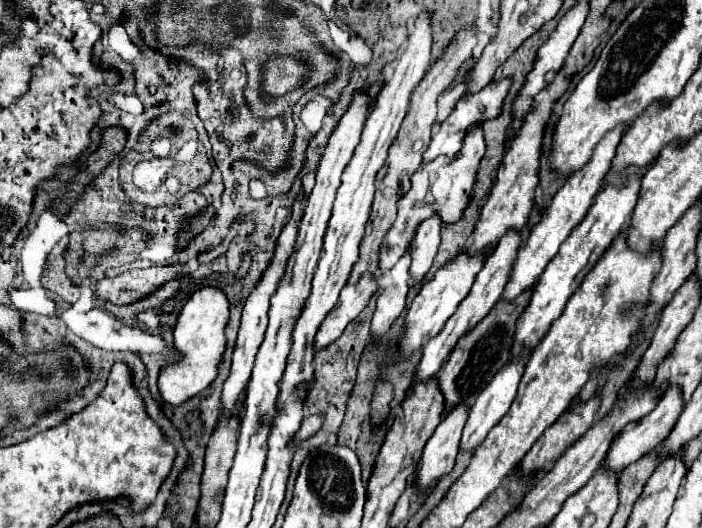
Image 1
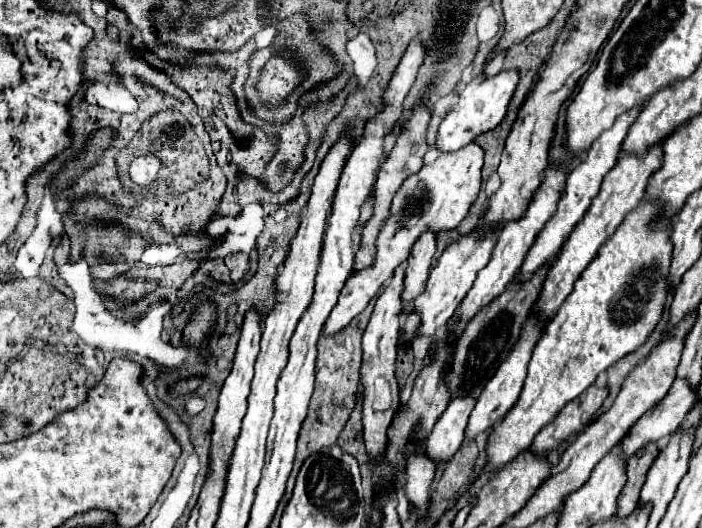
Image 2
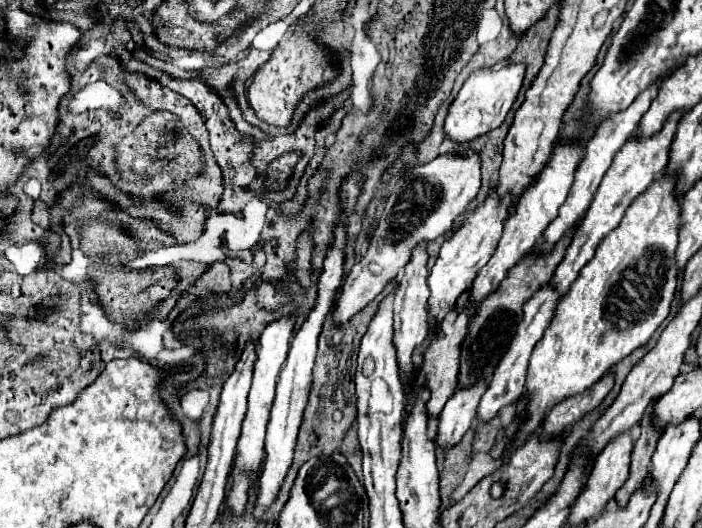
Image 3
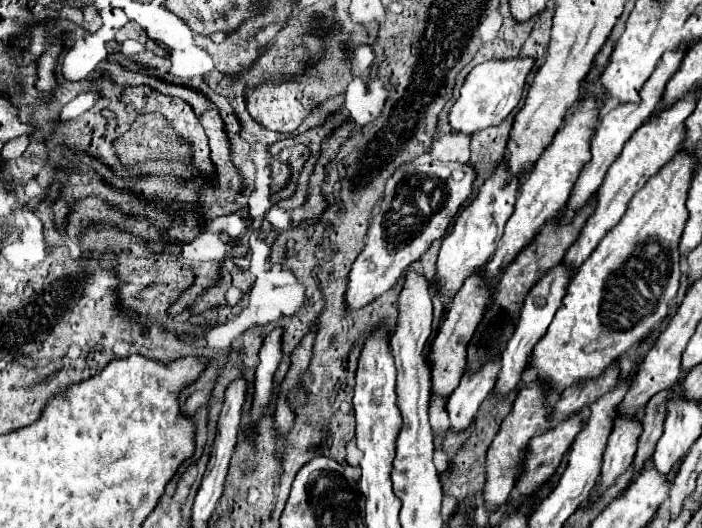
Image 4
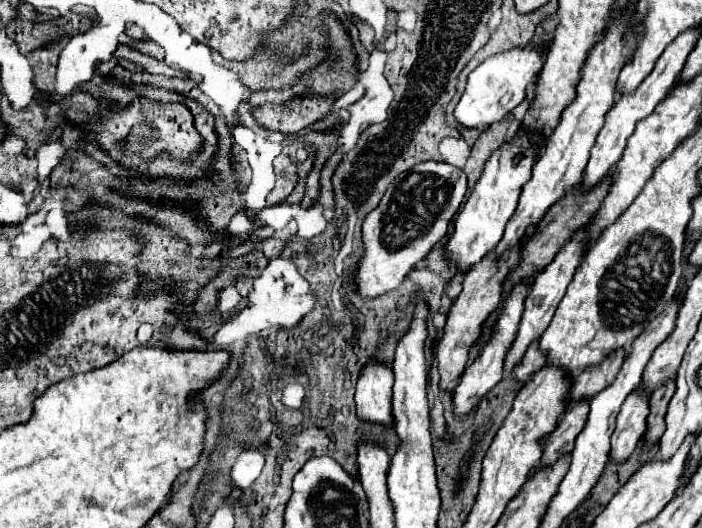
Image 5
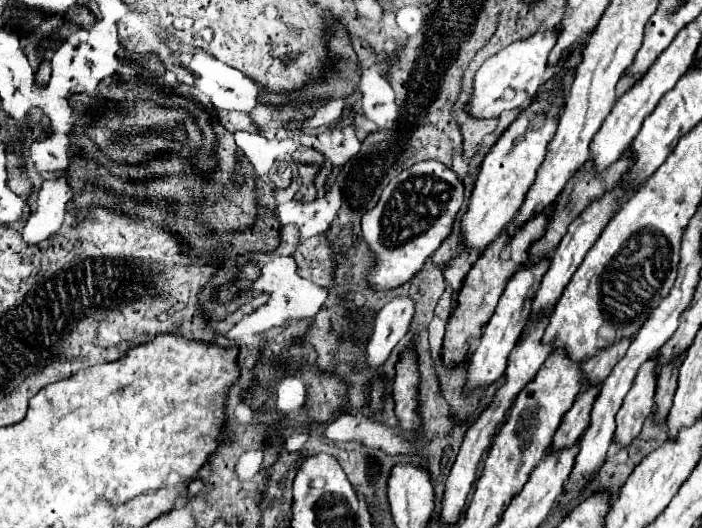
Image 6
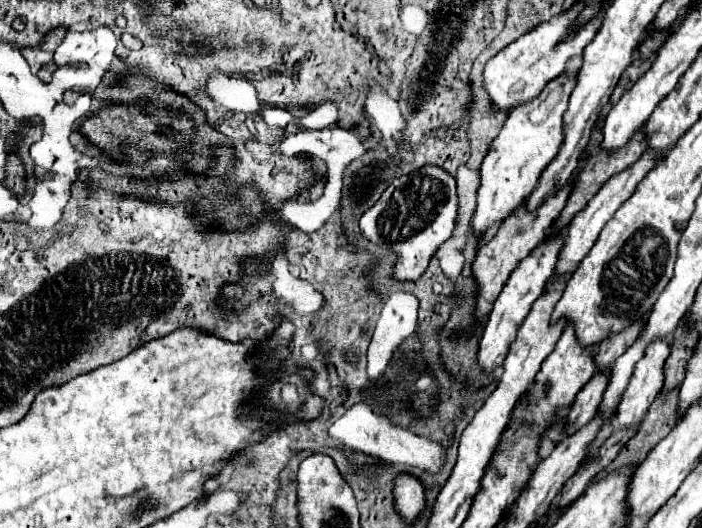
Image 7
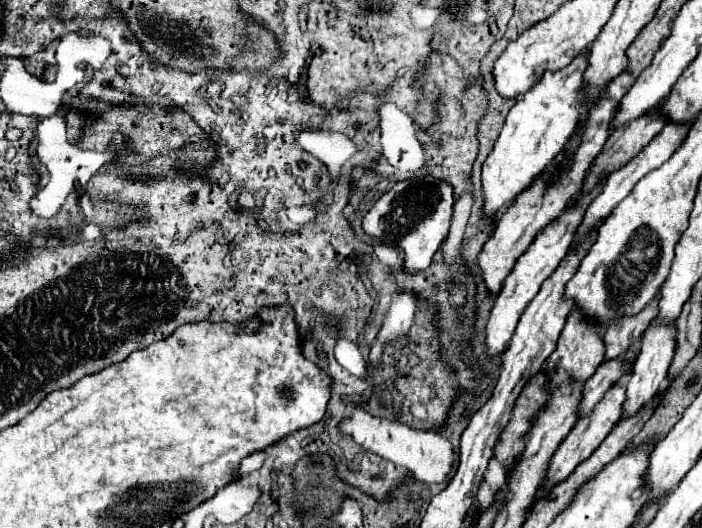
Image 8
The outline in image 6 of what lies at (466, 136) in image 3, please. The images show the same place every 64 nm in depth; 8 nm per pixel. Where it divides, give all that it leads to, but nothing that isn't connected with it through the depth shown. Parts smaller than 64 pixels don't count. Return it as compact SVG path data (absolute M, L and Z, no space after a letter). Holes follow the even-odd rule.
M556 30L546 32L546 34L536 32L530 38L514 42L508 48L502 48L492 58L488 58L474 76L472 96L466 102L464 112L476 120L498 118L504 110L522 106L528 96L536 96L538 88L544 86L562 70L562 64L560 68L548 68L548 54L554 48L554 42L556 42Z

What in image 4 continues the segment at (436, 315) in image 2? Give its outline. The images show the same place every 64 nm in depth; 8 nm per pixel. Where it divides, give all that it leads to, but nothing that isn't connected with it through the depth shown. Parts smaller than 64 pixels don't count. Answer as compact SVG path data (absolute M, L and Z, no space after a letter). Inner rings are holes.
M500 162L492 178L486 180L486 184L480 188L480 194L474 198L474 202L468 208L464 208L464 212L458 216L452 232L442 240L442 248L436 262L434 288L436 294L442 298L444 308L450 306L452 298L462 288L464 280L476 274L496 252L496 244L502 238L504 224L514 210L518 188L520 188L520 176L506 172L506 162Z

